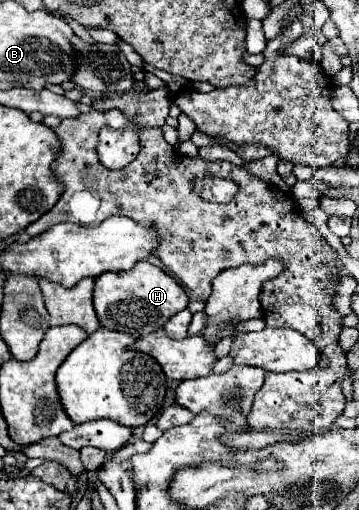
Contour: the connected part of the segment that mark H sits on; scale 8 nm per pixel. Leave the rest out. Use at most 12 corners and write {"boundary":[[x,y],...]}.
{"boundary":[[144,260],[96,278],[94,308],[134,338],[162,328],[188,294]]}

